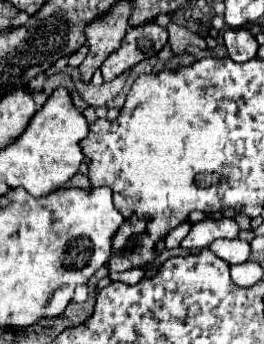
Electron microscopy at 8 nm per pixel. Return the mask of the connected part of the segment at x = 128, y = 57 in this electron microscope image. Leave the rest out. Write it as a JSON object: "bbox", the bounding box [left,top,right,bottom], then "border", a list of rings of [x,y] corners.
{"bbox":[101,21,167,81],"border":[[[155,21],[143,23],[139,27],[129,27],[127,35],[117,51],[113,51],[101,65],[103,79],[113,81],[133,65],[143,59],[155,57],[167,43],[167,31]]]}

